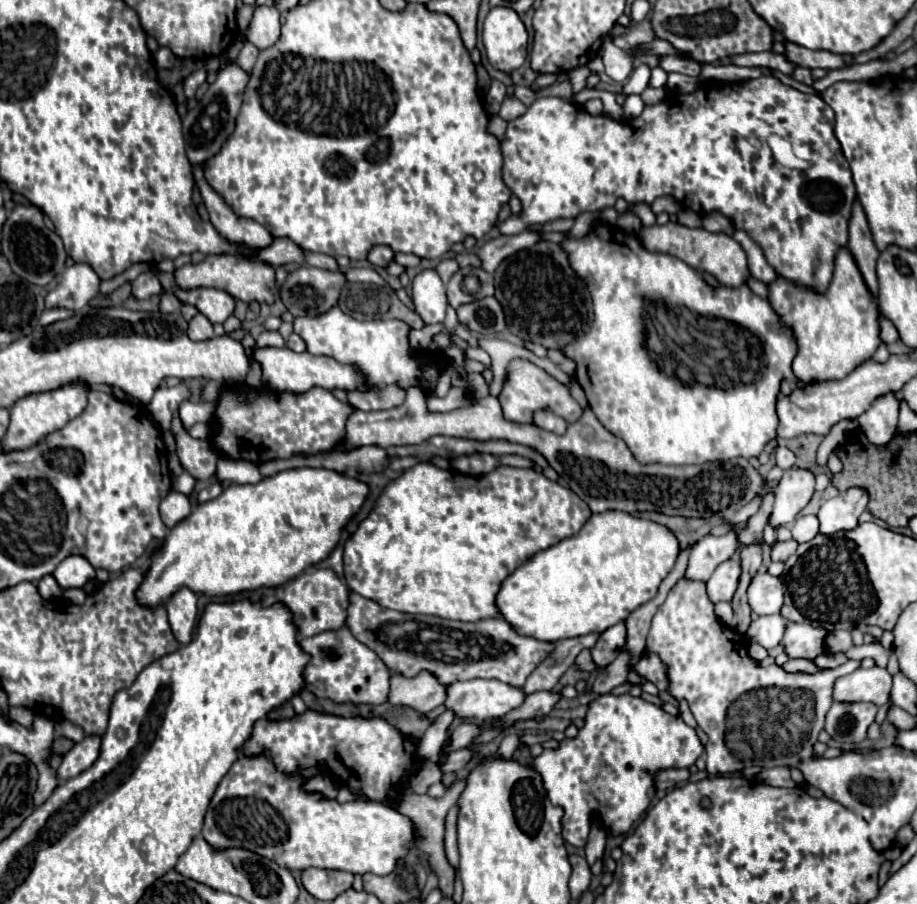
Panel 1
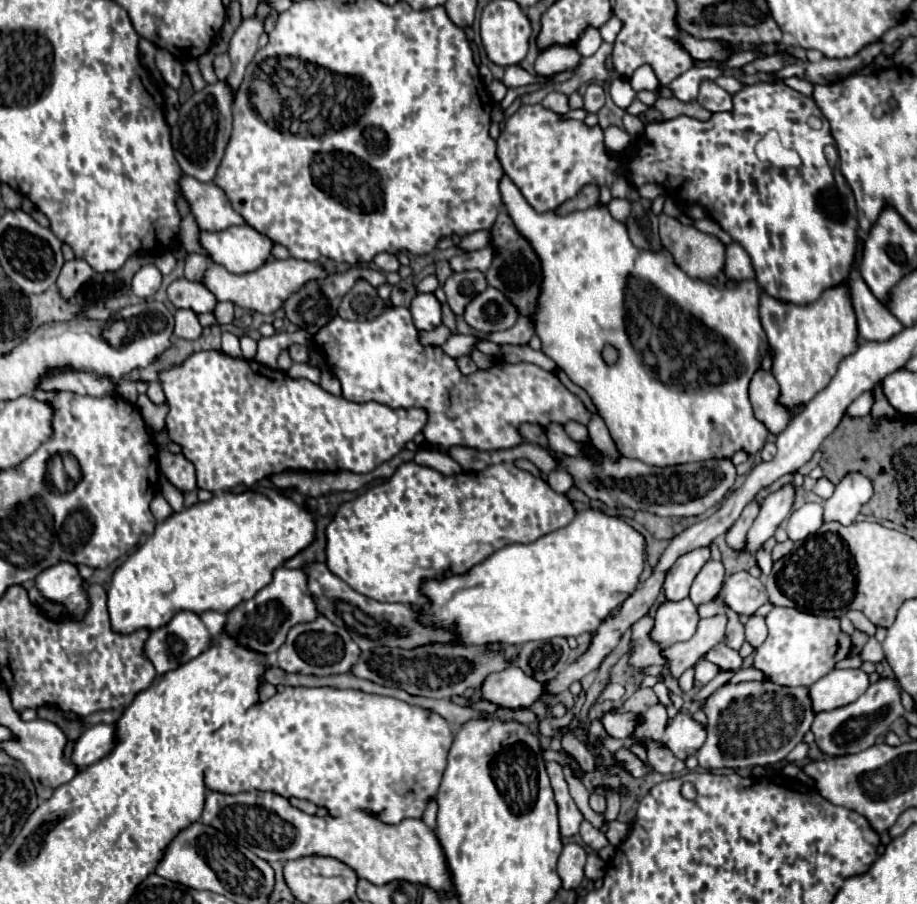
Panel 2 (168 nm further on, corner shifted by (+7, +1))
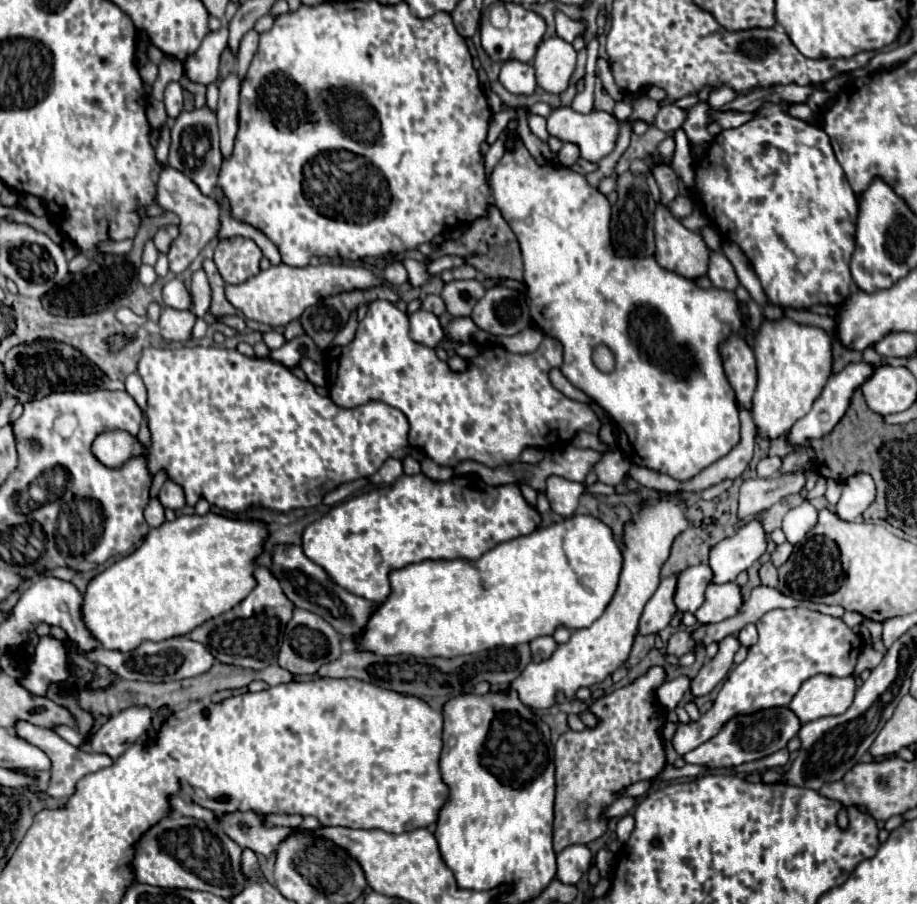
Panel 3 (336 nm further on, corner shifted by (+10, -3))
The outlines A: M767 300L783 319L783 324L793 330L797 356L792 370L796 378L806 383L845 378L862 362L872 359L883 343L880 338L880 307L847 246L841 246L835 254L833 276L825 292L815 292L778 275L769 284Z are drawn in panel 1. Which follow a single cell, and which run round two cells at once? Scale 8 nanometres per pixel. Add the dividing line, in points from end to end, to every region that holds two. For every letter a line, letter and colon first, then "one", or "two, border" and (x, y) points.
A: one

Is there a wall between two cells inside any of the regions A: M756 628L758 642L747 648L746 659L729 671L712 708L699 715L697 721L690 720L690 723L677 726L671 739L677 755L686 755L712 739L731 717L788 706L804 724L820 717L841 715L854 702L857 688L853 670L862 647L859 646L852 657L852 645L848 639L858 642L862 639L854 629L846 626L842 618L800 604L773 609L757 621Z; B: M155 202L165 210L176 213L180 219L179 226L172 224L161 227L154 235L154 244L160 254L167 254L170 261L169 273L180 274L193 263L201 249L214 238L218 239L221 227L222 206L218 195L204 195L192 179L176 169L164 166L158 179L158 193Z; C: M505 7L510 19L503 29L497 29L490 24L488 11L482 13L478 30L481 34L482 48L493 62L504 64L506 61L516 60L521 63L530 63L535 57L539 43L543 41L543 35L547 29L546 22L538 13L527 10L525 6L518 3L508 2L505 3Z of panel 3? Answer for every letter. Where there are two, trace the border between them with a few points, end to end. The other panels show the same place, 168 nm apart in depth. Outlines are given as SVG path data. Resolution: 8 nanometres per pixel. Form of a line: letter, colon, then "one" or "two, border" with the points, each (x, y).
A: two, border (852, 675), (814, 674), (799, 687), (788, 705)
B: two, border (179, 226), (178, 234), (170, 244), (167, 253)
C: one

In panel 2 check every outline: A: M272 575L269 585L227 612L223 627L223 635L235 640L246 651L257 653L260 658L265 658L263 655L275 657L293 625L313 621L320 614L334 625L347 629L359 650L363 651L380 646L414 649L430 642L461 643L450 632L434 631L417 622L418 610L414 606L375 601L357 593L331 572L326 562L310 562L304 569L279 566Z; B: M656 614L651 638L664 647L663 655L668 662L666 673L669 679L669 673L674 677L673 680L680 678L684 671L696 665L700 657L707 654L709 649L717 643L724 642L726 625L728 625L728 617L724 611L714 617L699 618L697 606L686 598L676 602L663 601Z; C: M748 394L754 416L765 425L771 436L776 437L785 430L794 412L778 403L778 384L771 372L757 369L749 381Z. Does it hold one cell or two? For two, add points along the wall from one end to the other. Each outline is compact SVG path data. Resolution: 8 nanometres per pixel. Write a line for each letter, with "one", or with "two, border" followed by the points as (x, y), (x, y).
A: two, border (303, 569), (309, 595), (320, 613)
B: two, border (700, 618), (691, 636), (686, 640), (675, 642), (664, 648)
C: one

